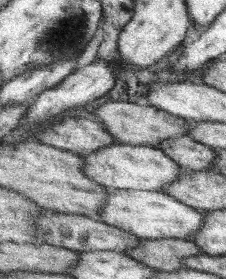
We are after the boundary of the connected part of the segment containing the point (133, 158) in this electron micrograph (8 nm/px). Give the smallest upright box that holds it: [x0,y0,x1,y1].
[83,143,183,191]

